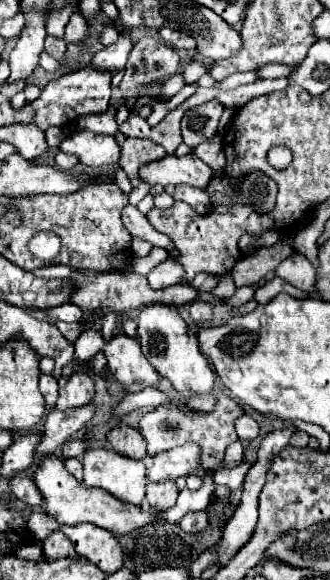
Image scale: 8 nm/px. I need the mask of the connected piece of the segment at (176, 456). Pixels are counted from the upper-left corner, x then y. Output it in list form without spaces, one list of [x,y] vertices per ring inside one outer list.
[[[186,443],[182,447],[164,451],[162,455],[152,457],[152,465],[148,469],[148,479],[154,483],[172,481],[180,475],[190,475],[200,467],[200,449],[194,443]]]

